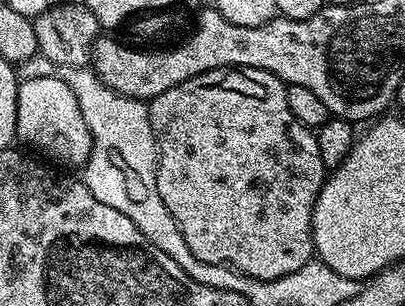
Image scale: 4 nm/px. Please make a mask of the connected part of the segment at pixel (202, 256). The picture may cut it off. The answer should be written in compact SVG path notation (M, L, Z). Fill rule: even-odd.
M222 66L209 72L201 72L201 76L193 76L193 80L185 80L185 84L177 84L177 88L169 88L169 92L161 92L161 96L150 99L147 111L155 137L155 152L159 160L157 192L161 192L161 200L165 208L169 208L169 212L177 220L181 228L181 236L185 236L185 244L189 244L189 252L193 252L197 260L231 266L242 274L266 282L277 280L281 276L289 276L289 272L297 272L306 262L312 261L315 254L315 241L311 235L311 225L315 201L325 181L325 167L321 160L321 148L317 148L316 131L310 126L301 124L301 120L293 116L293 111L289 108L287 86L281 79L261 68Z

